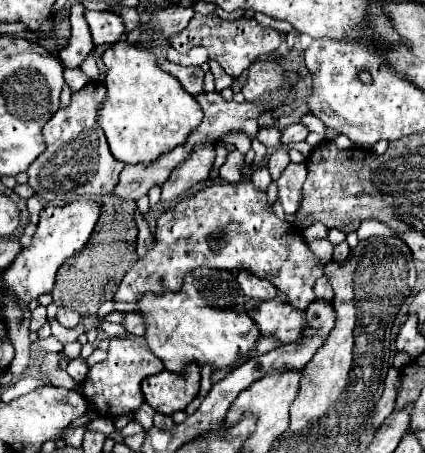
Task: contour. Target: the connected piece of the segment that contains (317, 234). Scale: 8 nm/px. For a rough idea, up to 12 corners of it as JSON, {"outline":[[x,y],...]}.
{"outline":[[319,223],[309,225],[303,231],[305,241],[325,239],[327,227]]}

